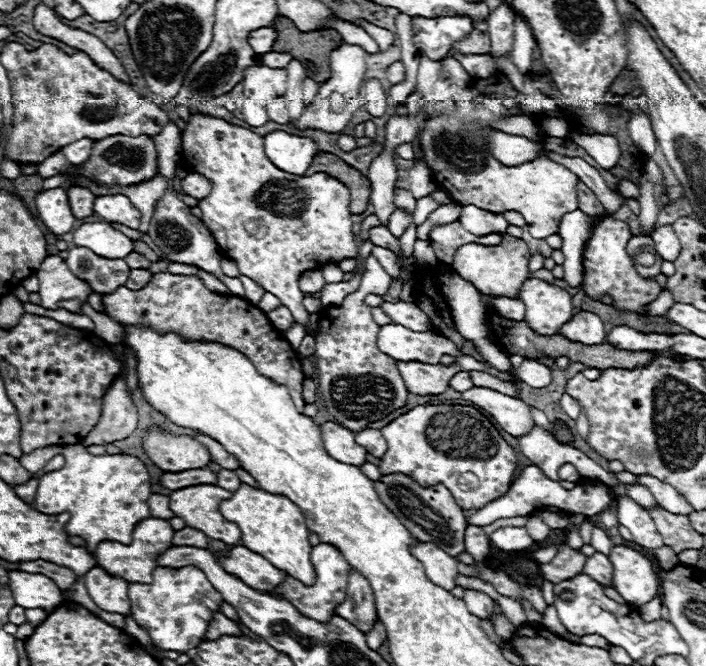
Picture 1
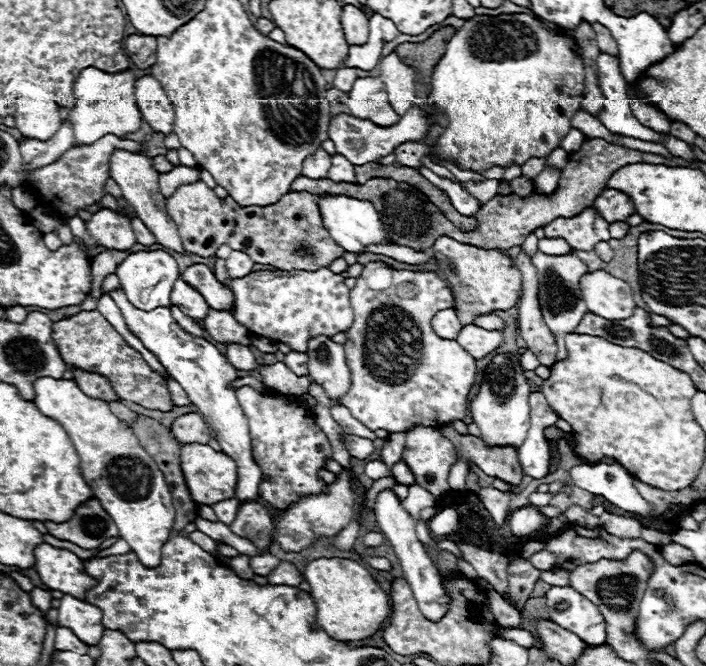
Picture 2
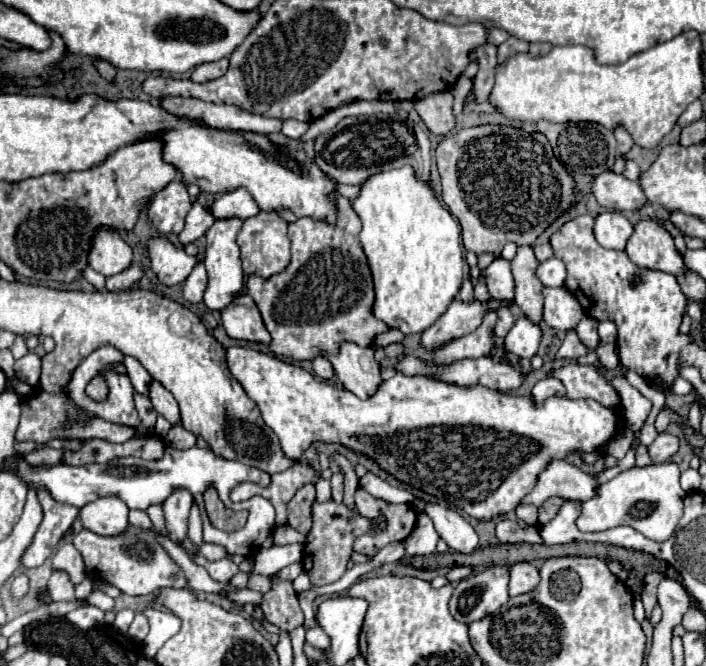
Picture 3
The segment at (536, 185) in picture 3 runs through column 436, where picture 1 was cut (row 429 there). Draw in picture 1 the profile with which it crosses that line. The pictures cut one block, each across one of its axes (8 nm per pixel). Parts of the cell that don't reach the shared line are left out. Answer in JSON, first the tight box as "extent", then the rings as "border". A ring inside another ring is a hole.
{"extent":[144,426,210,472],"border":[[[156,426],[144,434],[144,452],[162,472],[182,472],[210,462],[210,452],[192,434],[172,434]]]}

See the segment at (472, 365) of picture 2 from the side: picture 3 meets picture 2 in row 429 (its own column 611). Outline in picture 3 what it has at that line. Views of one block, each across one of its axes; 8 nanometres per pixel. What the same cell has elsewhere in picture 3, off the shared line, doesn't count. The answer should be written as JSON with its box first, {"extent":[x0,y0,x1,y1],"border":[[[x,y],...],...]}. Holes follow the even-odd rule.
{"extent":[550,362,628,418],"border":[[[598,362],[596,366],[566,364],[562,368],[554,368],[550,376],[558,378],[564,384],[568,398],[594,398],[598,402],[604,402],[604,406],[612,408],[620,418],[620,394],[608,378],[626,376],[626,372],[628,368],[622,364],[608,370],[602,362]]]}

